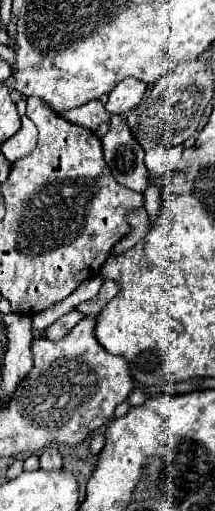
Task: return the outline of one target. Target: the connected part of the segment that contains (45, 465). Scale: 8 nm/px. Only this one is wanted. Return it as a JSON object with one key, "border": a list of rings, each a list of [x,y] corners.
{"border":[[[52,447],[44,449],[44,453],[40,455],[40,469],[62,469],[62,455]]]}

